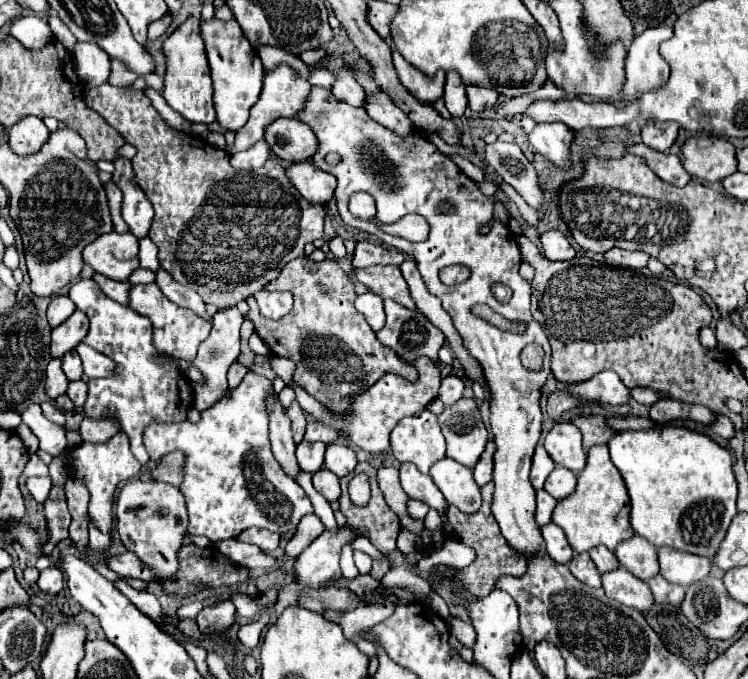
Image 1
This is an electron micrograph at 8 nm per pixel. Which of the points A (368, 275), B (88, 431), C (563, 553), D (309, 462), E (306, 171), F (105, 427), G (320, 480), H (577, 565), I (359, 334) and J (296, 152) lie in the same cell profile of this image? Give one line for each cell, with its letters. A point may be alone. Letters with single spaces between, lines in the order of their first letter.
A
B F
C
D
E
G
H
I
J

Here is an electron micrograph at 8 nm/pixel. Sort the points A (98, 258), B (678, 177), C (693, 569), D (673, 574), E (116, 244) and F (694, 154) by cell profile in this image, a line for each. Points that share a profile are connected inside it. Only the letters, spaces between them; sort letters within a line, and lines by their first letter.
A E
B
C D
F

